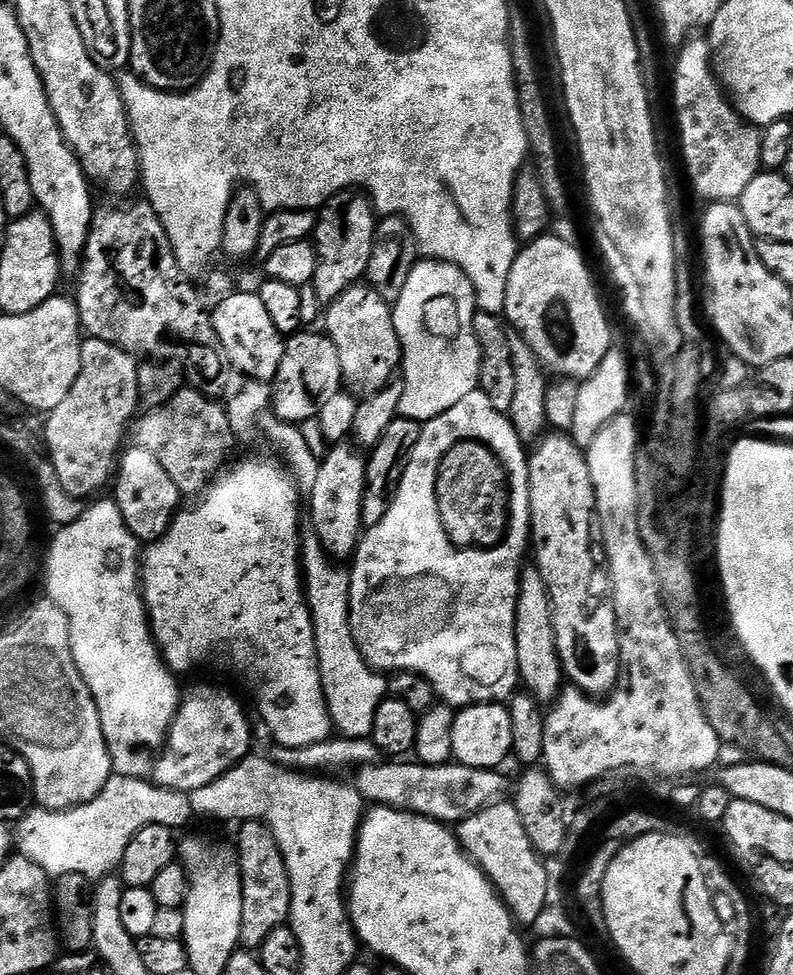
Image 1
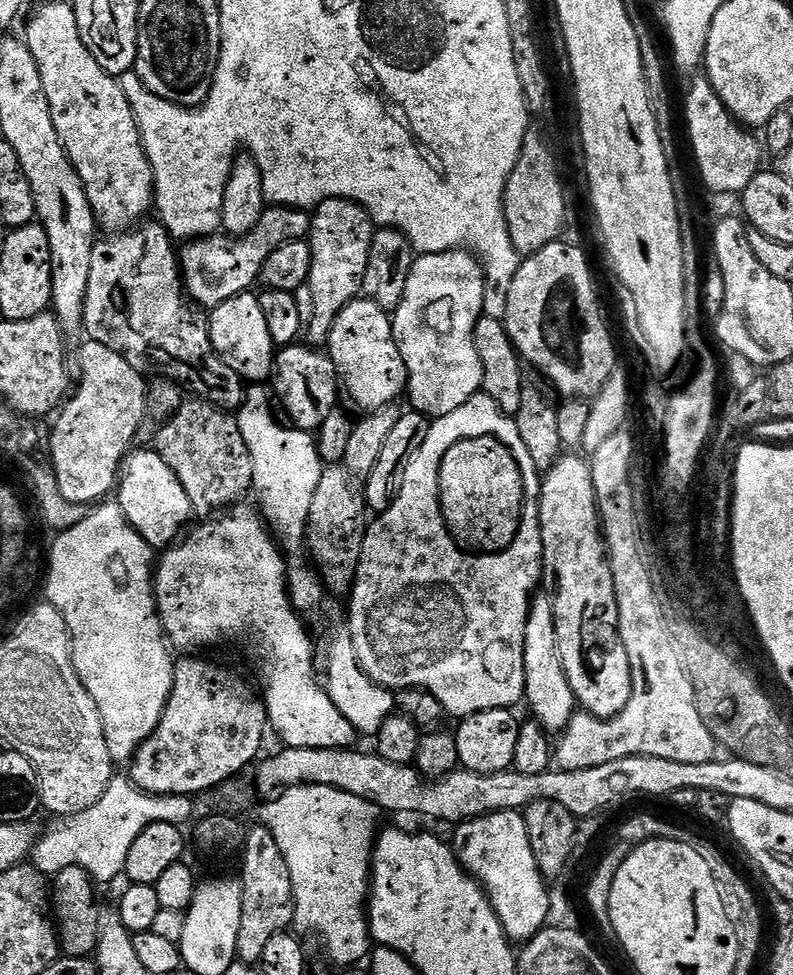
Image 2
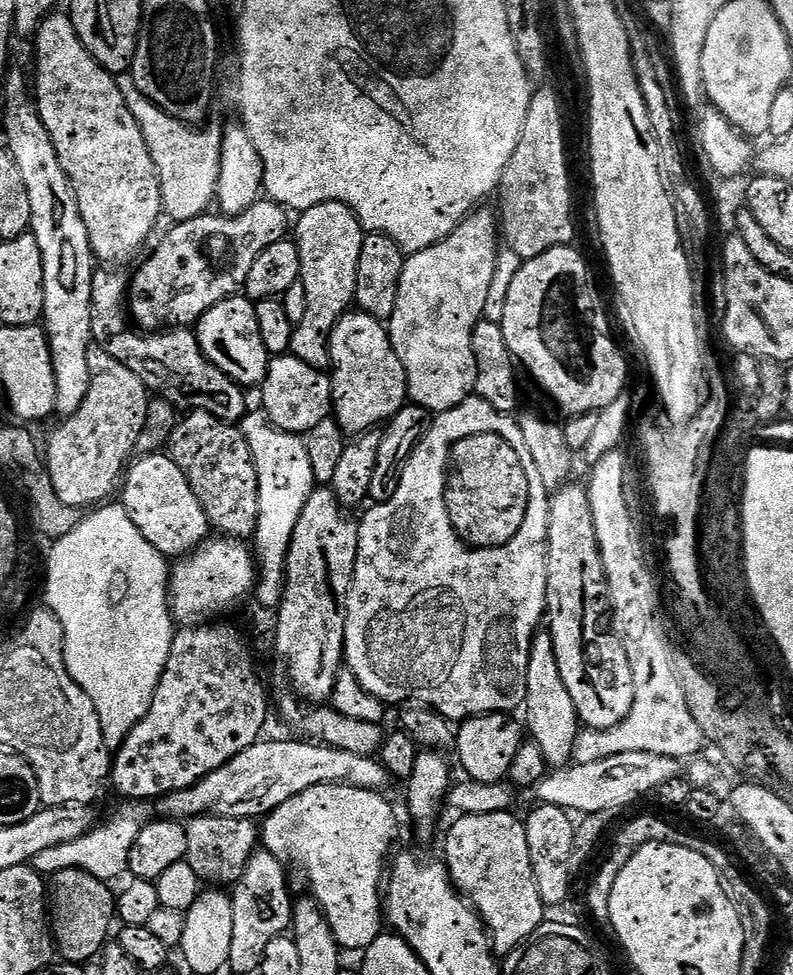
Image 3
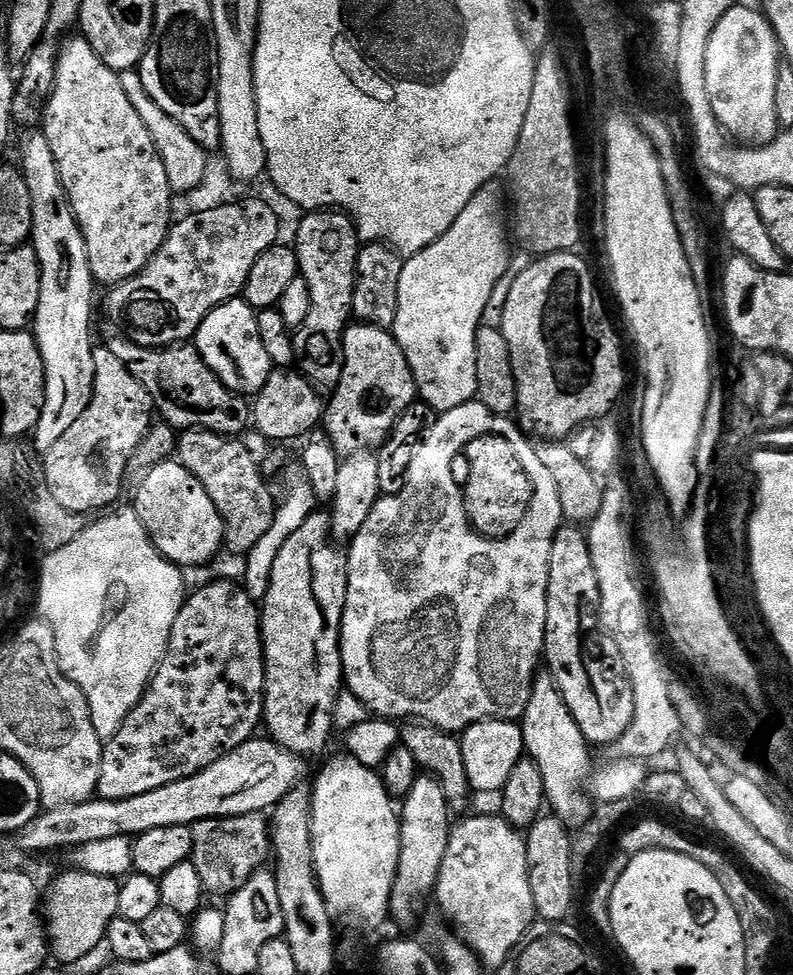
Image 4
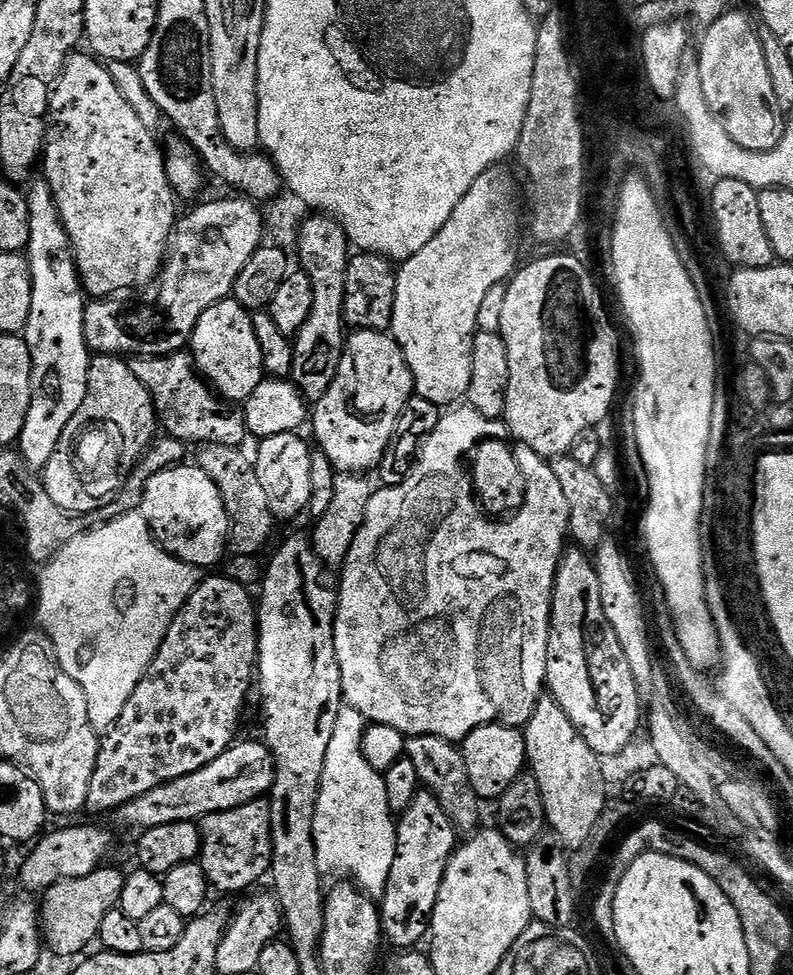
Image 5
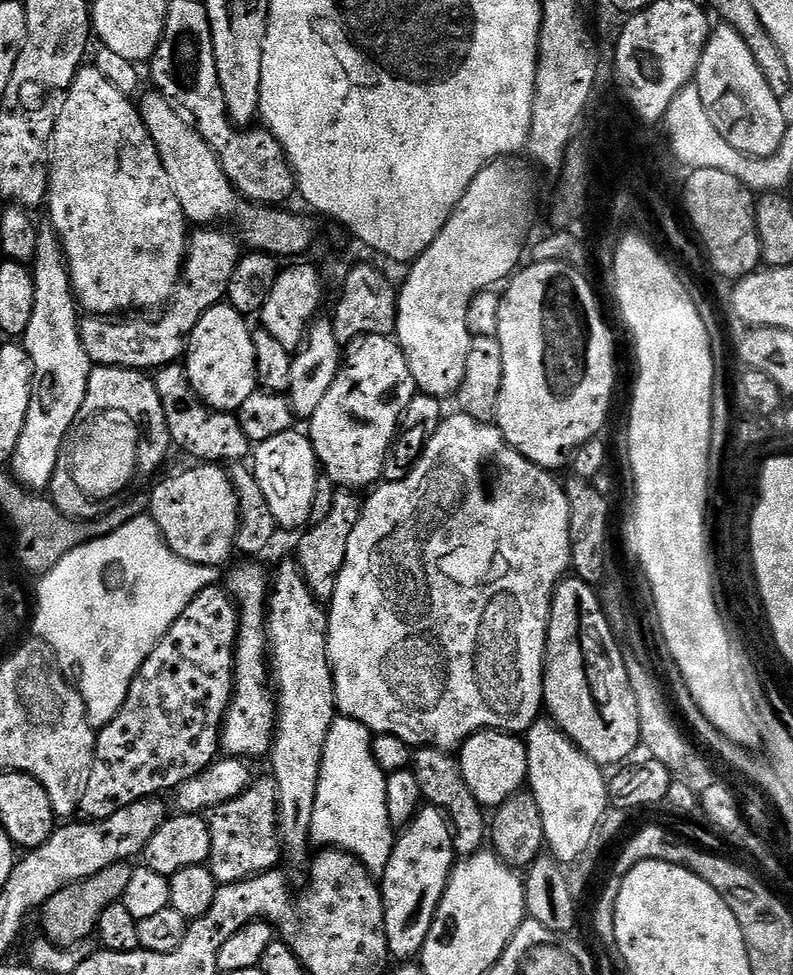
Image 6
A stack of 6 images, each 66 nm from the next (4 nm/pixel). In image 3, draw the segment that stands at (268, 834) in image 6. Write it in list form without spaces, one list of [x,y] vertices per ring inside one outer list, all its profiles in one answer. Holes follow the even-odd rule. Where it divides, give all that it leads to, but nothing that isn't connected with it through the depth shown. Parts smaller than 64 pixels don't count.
[[[195,816],[187,821],[187,854],[185,860],[200,880],[210,886],[235,886],[246,870],[246,862],[258,851],[262,832],[255,819],[243,816]]]

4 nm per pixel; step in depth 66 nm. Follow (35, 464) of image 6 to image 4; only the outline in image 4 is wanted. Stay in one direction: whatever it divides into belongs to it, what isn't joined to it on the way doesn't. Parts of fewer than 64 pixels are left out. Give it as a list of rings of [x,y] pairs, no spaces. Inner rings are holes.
[[[43,131],[28,132],[20,144],[19,167],[30,186],[30,202],[34,202],[34,226],[31,246],[38,254],[42,270],[42,294],[38,294],[38,310],[34,335],[42,354],[44,367],[44,405],[34,429],[35,451],[46,454],[82,418],[82,410],[90,406],[94,386],[94,343],[92,344],[92,288],[94,281],[86,254],[82,230],[72,213],[66,190],[58,178],[58,166]]]

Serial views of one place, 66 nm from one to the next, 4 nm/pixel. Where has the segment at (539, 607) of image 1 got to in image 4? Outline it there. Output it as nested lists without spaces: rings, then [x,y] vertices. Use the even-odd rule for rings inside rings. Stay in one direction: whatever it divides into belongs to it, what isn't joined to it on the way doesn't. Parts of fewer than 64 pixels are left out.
[[[550,674],[537,675],[536,681],[532,684],[530,702],[522,717],[522,727],[524,729],[524,751],[527,757],[538,766],[538,770],[542,770],[546,804],[551,815],[557,816],[569,830],[583,828],[593,814],[594,801],[587,791],[582,790],[582,785],[589,779],[594,763],[592,764],[592,756],[588,753],[590,751],[589,742],[582,734],[582,730],[578,730],[578,722],[574,722],[562,694]]]

